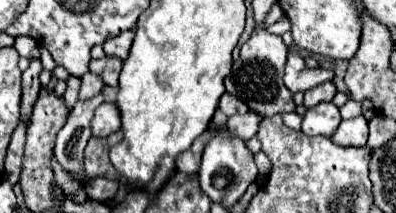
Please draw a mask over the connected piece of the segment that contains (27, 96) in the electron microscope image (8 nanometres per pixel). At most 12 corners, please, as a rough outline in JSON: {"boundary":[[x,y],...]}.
{"boundary":[[41,61],[23,73],[21,121],[29,123],[39,97]]}

